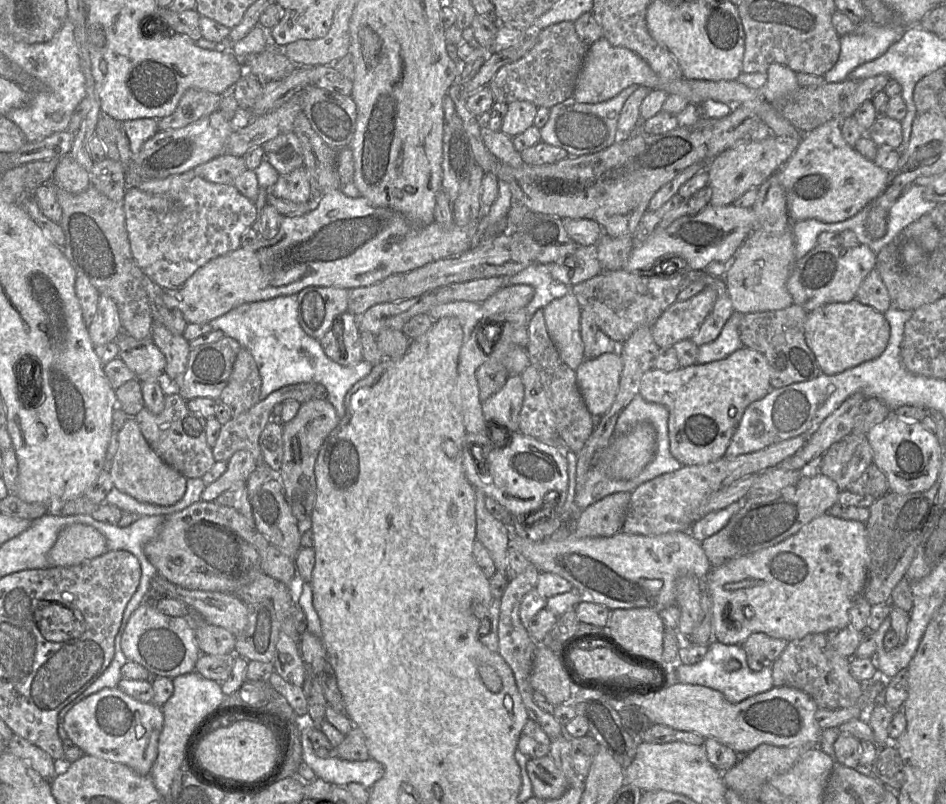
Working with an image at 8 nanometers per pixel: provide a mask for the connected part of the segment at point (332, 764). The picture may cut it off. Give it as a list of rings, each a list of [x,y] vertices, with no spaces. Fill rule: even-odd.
[[[305,727],[300,728],[303,767],[310,777],[318,777],[330,784],[346,786],[351,782],[370,788],[384,774],[383,765],[373,758],[362,761],[345,760],[337,755],[318,757],[313,750]]]

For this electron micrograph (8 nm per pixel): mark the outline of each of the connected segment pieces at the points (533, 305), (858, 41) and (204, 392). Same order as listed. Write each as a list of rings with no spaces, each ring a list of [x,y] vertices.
[[[533,262],[522,271],[507,277],[508,285],[526,284],[534,288],[534,296],[526,306],[527,314],[532,317],[539,310],[544,309],[554,299],[561,298],[570,292],[572,286],[555,280],[546,265]]]
[[[862,22],[852,34],[840,36],[840,54],[836,64],[823,75],[826,83],[839,83],[858,66],[875,60],[897,42],[905,26],[882,26]]]
[[[223,336],[217,342],[203,344],[191,349],[188,357],[187,369],[179,381],[178,386],[166,381],[170,389],[177,392],[186,400],[197,397],[207,397],[219,401],[223,389],[226,387],[233,364],[241,345],[235,339]]]

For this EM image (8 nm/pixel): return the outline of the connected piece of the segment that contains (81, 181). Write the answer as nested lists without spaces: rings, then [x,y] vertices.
[[[67,154],[59,158],[51,181],[65,191],[77,194],[90,186],[90,173]]]

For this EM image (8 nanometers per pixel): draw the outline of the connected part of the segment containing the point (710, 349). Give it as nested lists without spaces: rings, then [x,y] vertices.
[[[735,311],[714,341],[699,346],[697,364],[723,359],[744,347],[739,334],[742,315]]]

